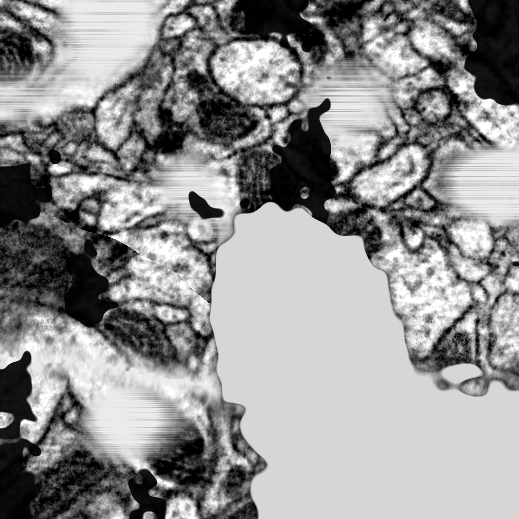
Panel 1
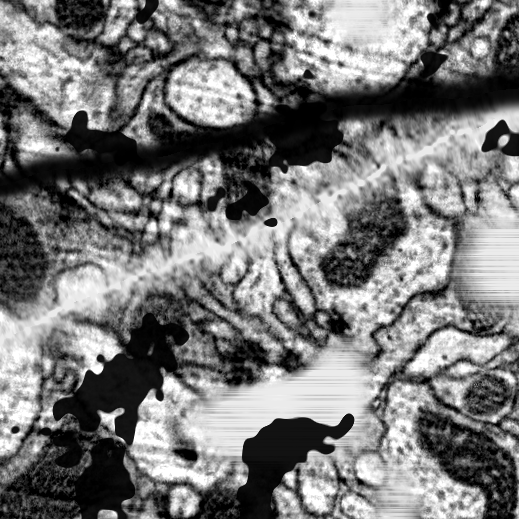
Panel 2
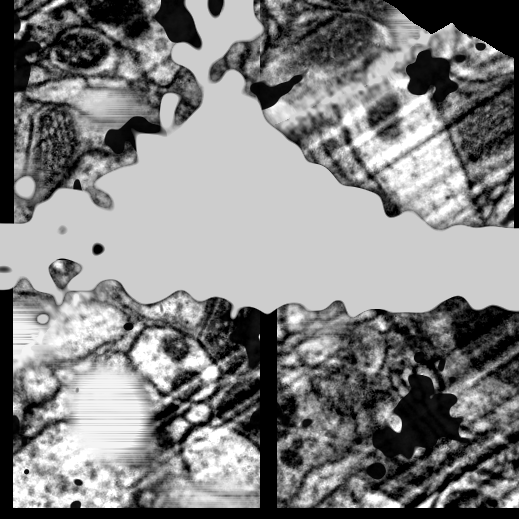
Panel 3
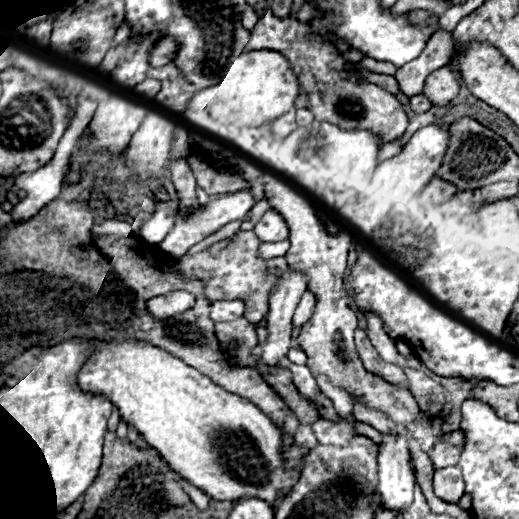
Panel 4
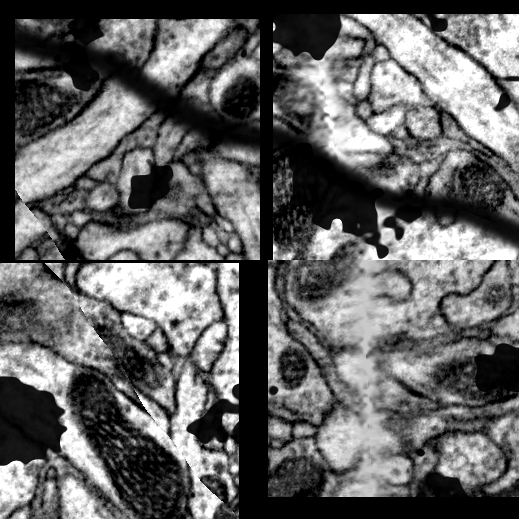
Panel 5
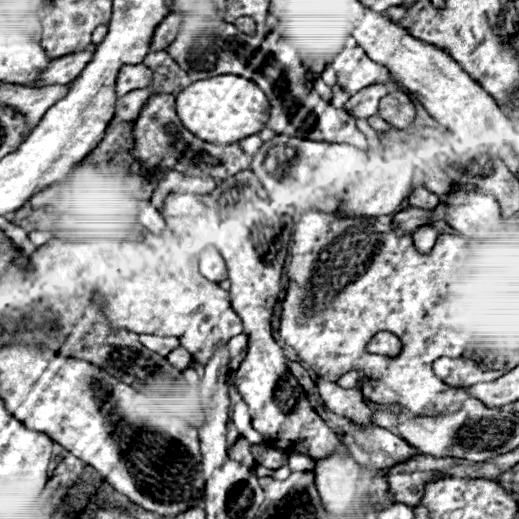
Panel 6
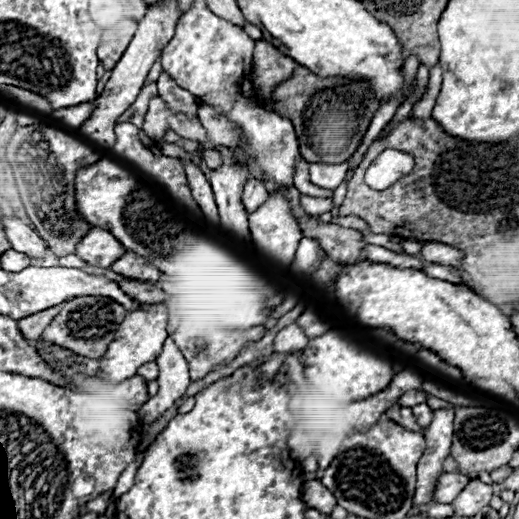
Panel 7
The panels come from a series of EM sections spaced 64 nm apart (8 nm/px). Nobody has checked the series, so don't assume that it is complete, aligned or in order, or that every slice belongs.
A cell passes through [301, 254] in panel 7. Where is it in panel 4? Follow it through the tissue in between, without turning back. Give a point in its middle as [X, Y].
[267, 251]

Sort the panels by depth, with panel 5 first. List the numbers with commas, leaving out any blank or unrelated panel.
5, 6, 1, 4, 3, 2, 7

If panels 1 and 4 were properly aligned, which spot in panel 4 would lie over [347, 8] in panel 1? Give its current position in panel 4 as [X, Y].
[336, 4]

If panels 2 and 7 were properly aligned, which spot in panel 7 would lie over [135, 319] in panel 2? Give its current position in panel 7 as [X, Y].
[352, 123]

